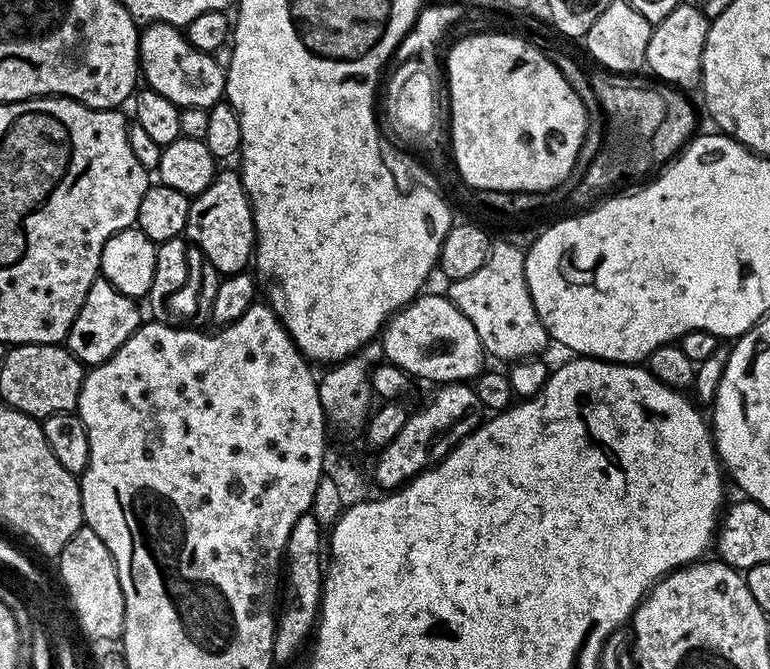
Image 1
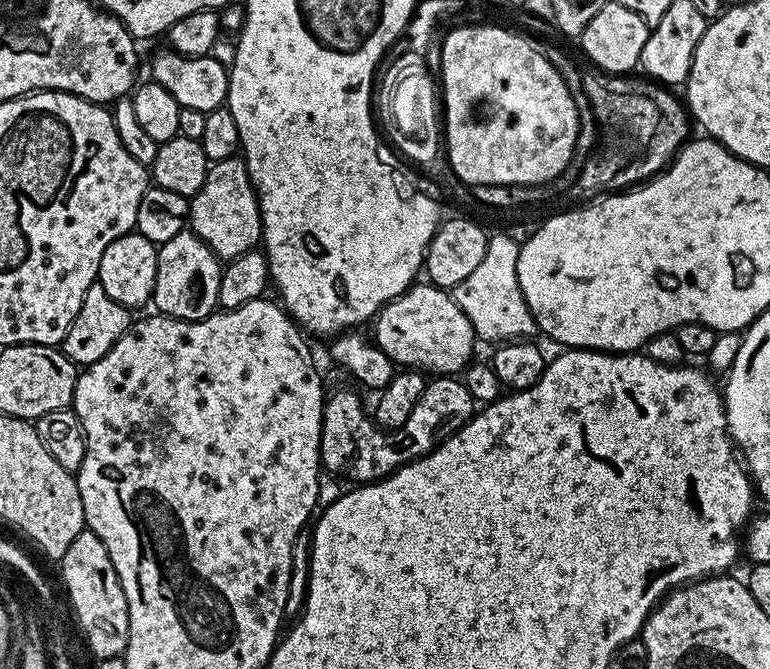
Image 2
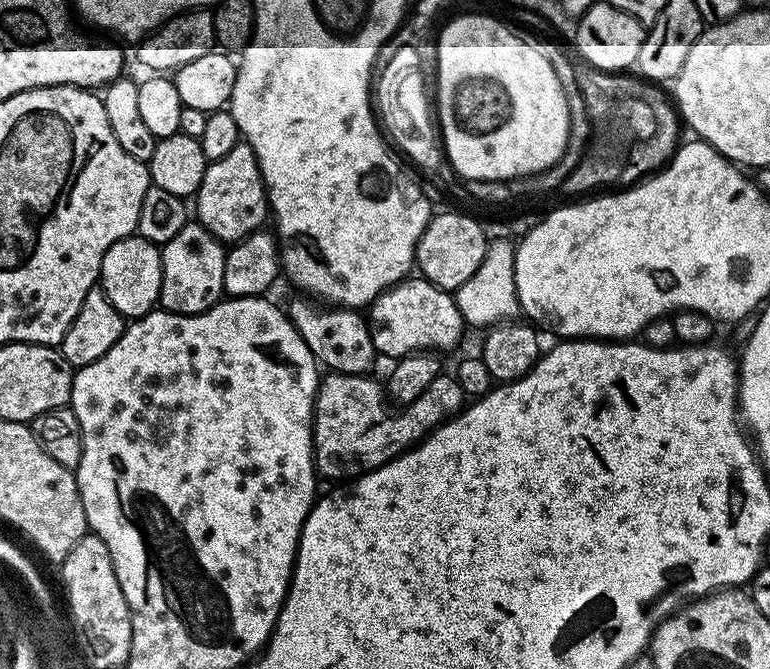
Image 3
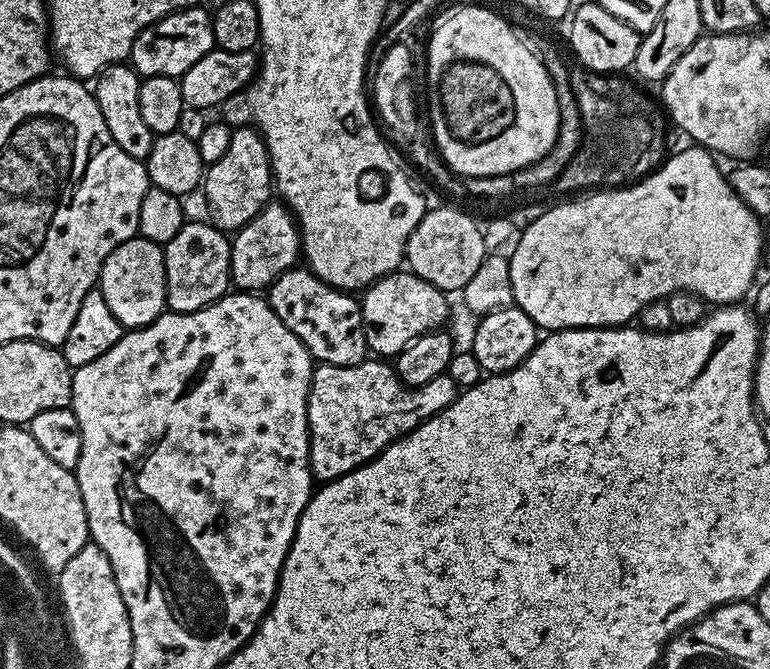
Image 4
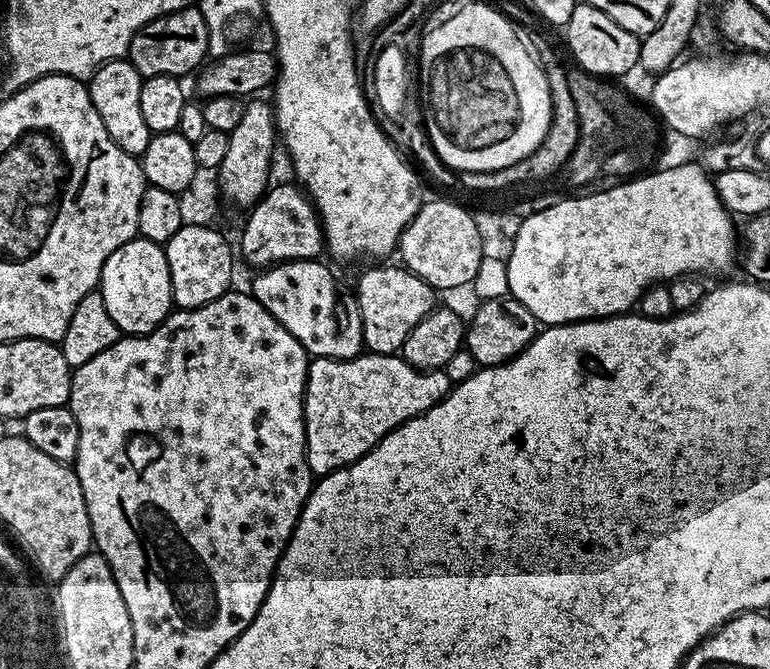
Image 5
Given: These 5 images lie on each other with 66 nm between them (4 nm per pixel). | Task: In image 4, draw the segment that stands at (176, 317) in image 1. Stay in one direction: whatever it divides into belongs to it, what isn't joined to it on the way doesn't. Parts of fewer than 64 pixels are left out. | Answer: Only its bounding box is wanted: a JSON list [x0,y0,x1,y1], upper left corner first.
[164,220,232,312]

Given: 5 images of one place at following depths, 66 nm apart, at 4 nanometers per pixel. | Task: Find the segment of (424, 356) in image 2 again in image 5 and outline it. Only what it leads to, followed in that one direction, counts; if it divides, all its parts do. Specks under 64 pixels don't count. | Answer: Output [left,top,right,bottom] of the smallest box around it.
[354,266,437,354]

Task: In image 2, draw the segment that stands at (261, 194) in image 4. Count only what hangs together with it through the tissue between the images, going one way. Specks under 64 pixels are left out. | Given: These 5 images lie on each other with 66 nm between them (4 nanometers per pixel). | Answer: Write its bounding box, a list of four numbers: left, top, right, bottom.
[188,155,261,262]

